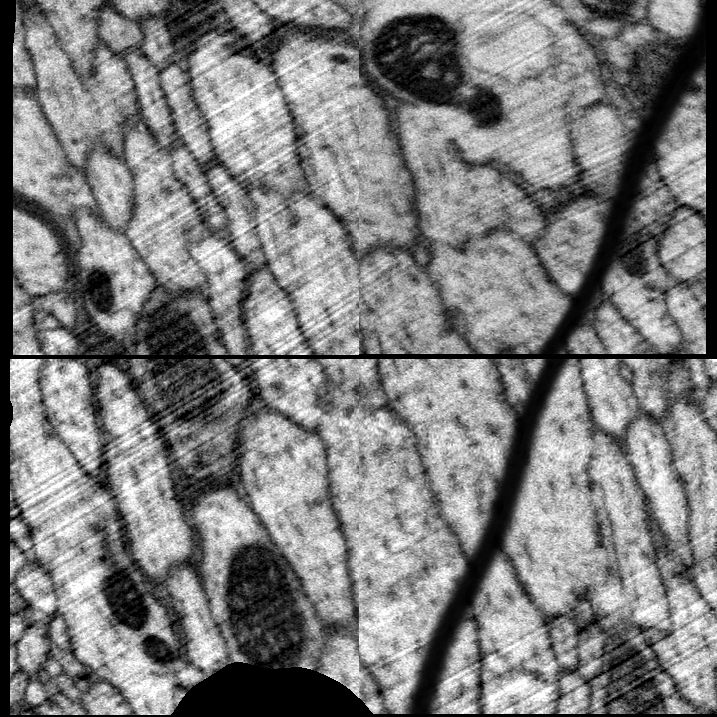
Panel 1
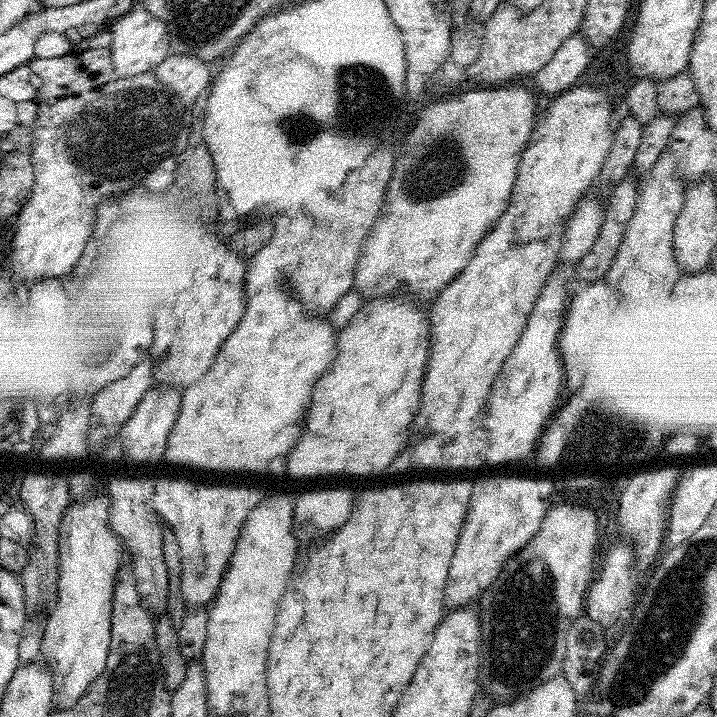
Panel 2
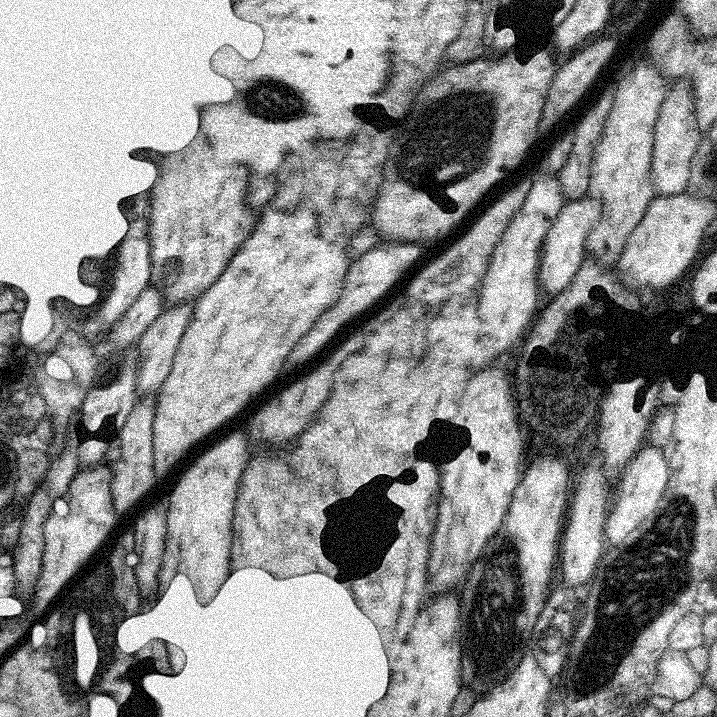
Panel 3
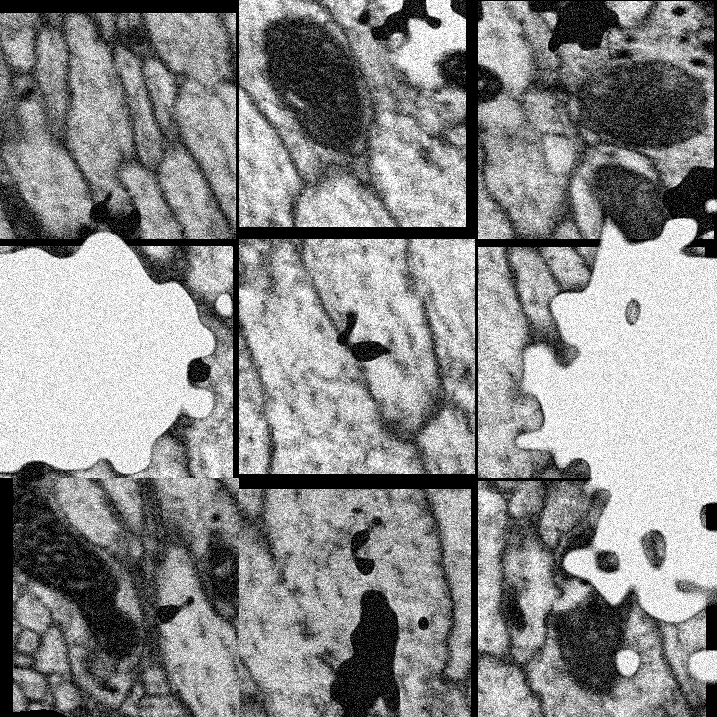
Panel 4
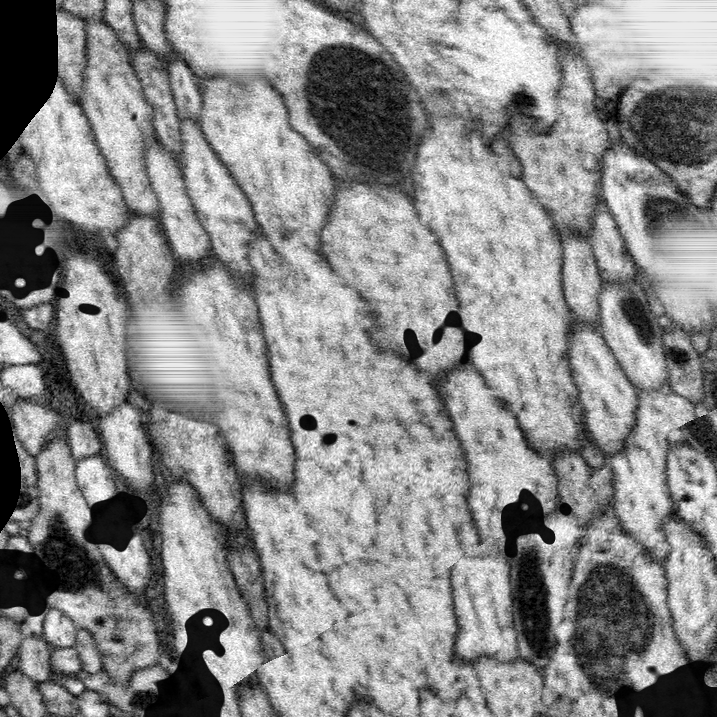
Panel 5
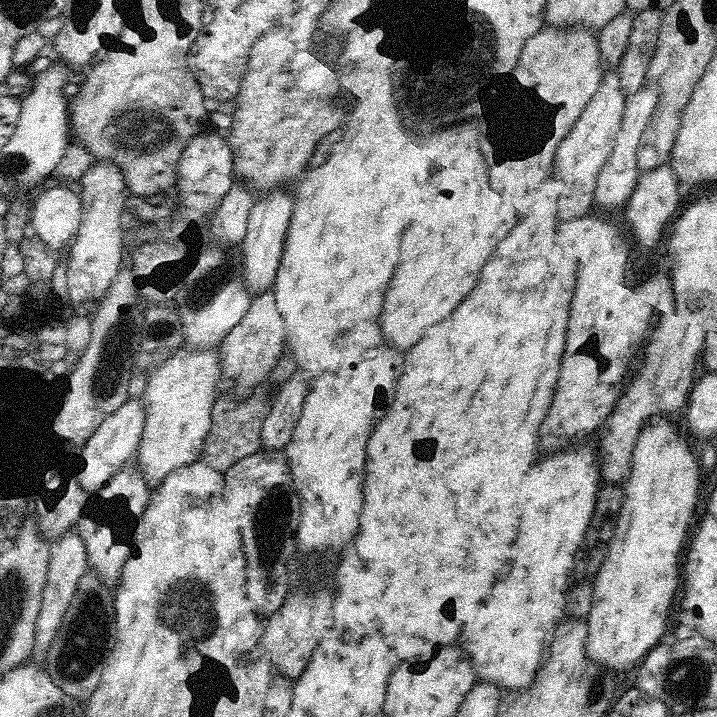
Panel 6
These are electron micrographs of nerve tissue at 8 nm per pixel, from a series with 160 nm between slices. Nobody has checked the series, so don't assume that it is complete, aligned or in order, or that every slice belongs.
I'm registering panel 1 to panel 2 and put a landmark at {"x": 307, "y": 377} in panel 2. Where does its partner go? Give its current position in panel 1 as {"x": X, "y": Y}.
{"x": 453, "y": 280}

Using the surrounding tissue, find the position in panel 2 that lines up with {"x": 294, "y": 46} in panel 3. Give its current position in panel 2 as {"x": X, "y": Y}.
{"x": 315, "y": 51}

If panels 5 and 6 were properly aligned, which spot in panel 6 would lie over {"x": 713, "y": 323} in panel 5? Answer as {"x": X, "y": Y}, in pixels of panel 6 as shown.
{"x": 112, "y": 327}

